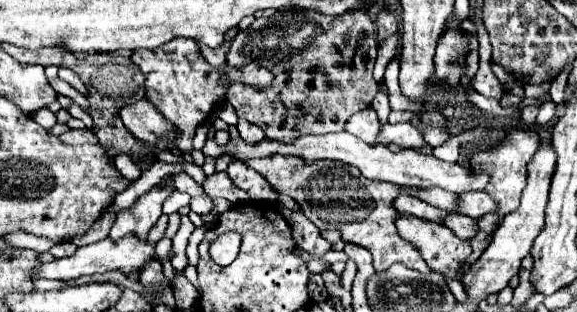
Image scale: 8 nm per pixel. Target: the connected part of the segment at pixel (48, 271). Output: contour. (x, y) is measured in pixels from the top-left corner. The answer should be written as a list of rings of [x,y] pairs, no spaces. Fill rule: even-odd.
[[[128,235],[128,237],[122,237],[118,241],[104,239],[104,241],[98,241],[98,243],[92,243],[92,245],[78,247],[76,253],[70,255],[70,257],[54,259],[52,263],[44,263],[44,265],[36,267],[30,277],[32,279],[62,279],[62,281],[68,281],[68,279],[78,279],[82,275],[90,275],[90,273],[106,273],[106,271],[112,271],[112,269],[120,269],[126,275],[130,275],[132,271],[140,271],[144,267],[144,263],[152,257],[156,257],[154,255],[154,245],[148,245],[146,241],[136,239],[134,235]]]

